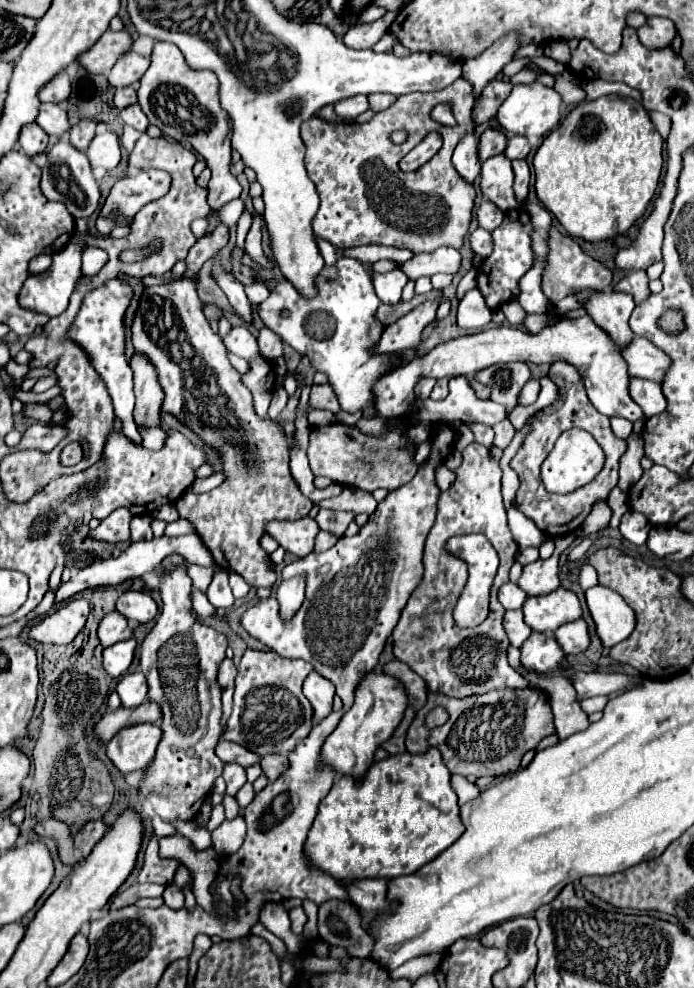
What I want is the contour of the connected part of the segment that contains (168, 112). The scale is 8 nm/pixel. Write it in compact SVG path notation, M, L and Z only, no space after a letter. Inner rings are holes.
M156 43L152 51L152 63L140 79L138 103L152 125L160 127L164 137L180 143L190 143L212 169L212 179L208 183L208 203L214 209L240 197L240 183L230 173L230 121L228 113L218 101L218 81L210 71L188 69L180 49L172 43Z

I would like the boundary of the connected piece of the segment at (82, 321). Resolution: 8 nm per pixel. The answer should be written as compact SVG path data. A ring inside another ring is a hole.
M112 279L106 285L94 289L88 293L82 301L82 307L72 323L70 337L82 345L82 349L92 357L92 363L96 365L96 371L106 381L108 393L114 401L114 413L122 421L122 433L126 439L132 441L132 445L142 447L142 437L136 429L136 423L132 419L134 411L134 391L132 391L132 369L128 365L128 359L124 355L124 325L122 317L132 299L132 289L122 279Z

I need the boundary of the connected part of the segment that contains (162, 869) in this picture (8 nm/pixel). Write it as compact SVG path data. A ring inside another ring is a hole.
M150 835L148 847L144 853L144 865L138 871L138 883L160 883L170 885L174 881L174 875L182 867L178 859L164 859L160 857L160 845L156 835Z

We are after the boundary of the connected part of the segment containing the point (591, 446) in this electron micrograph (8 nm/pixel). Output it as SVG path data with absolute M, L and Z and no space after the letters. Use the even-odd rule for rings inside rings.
M564 431L541 465L541 479L548 492L568 493L592 481L592 477L600 471L600 465L604 465L604 453L590 433Z

